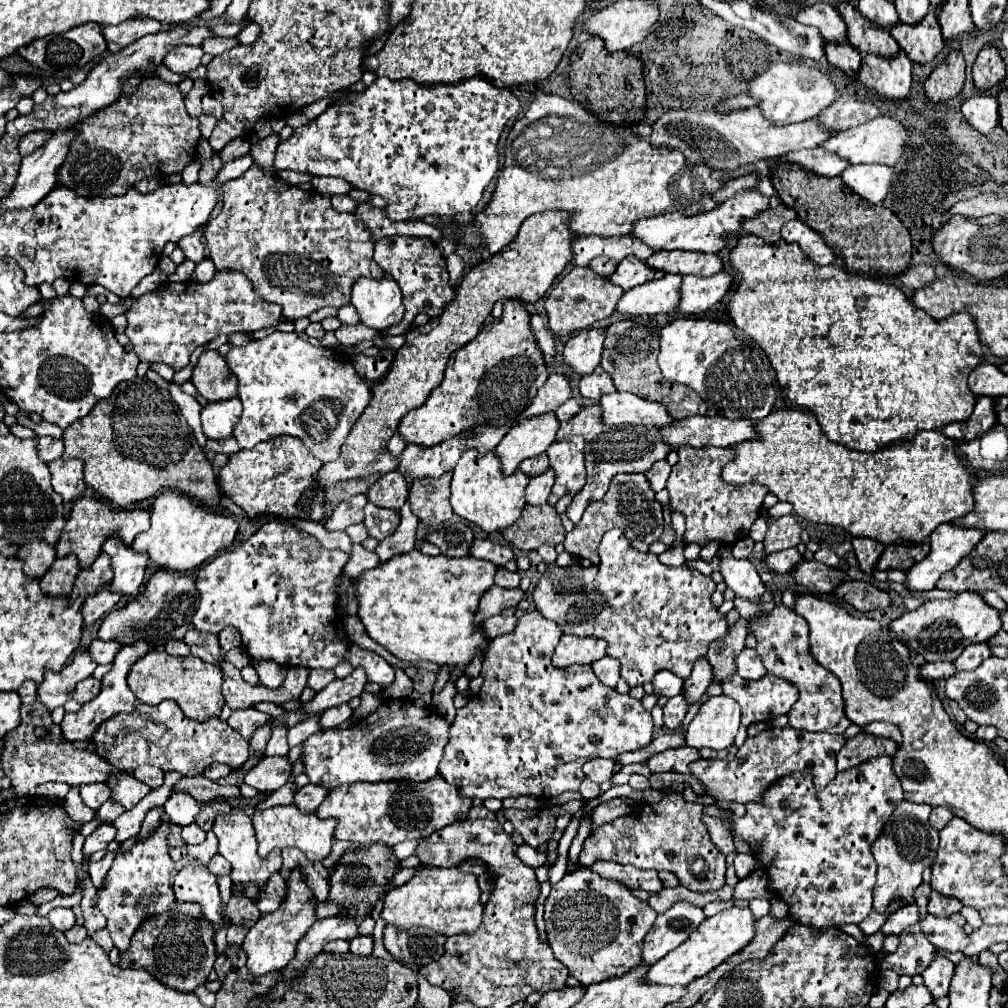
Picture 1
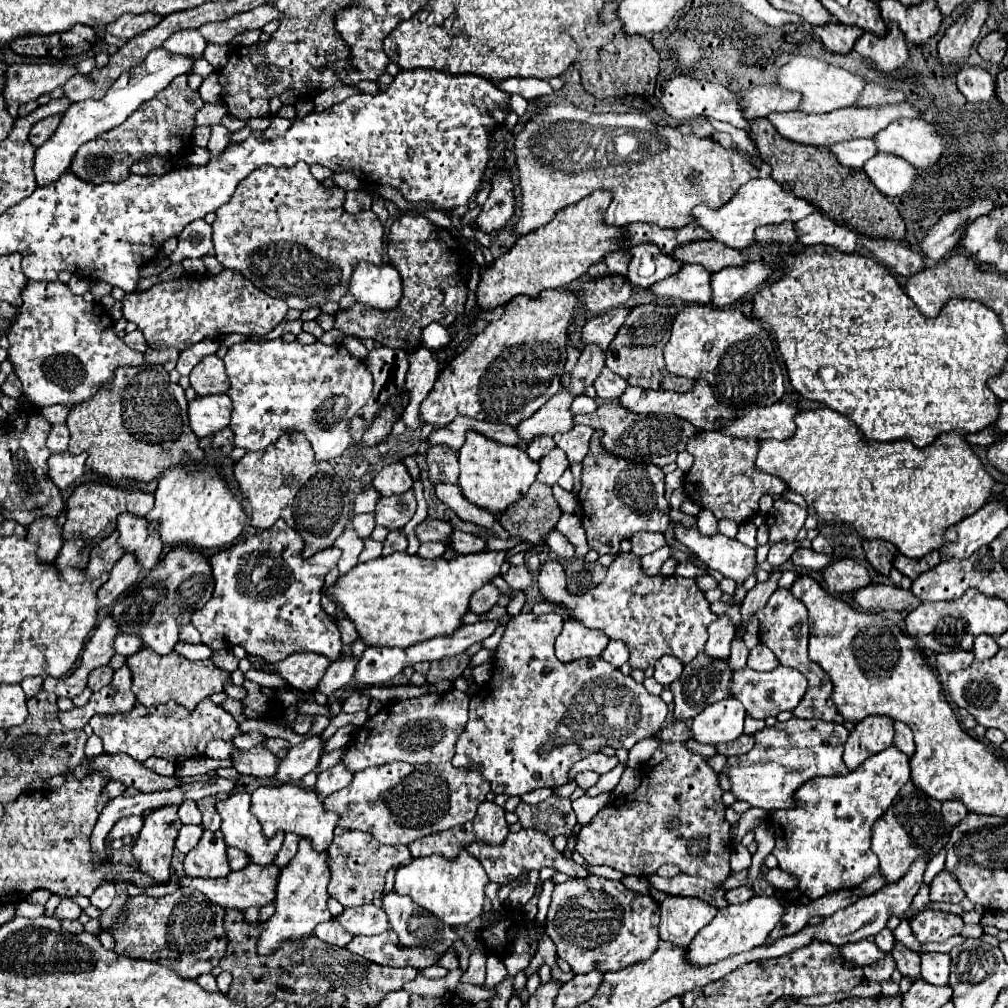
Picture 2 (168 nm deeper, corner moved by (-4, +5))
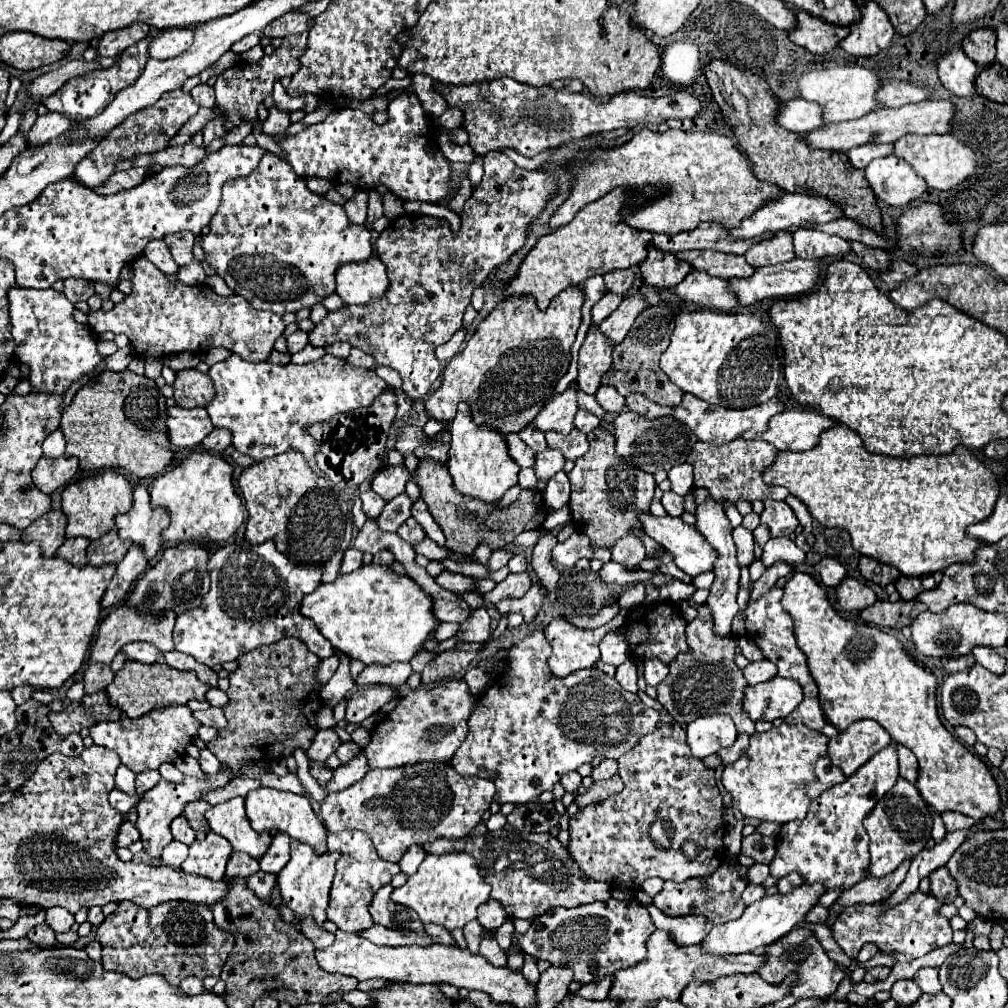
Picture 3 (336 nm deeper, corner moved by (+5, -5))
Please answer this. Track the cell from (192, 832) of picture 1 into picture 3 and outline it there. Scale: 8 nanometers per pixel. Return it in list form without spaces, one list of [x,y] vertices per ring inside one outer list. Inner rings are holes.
[[[171,841],[165,849],[163,849],[163,855],[161,855],[161,859],[163,859],[163,863],[165,865],[169,865],[169,867],[181,867],[181,863],[185,861],[185,857],[187,857],[187,845],[183,845],[183,843],[179,843],[179,841]]]

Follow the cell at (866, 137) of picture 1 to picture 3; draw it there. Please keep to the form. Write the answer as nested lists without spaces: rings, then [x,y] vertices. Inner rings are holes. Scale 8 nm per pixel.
[[[905,135],[899,141],[895,141],[893,155],[913,165],[913,169],[927,181],[927,185],[937,191],[957,187],[959,183],[971,179],[979,169],[975,151],[967,143],[959,141],[955,135]]]

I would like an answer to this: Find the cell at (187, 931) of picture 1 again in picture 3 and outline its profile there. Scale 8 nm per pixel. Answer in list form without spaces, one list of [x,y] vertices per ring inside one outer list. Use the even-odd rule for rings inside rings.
[[[119,903],[97,927],[97,941],[103,947],[103,969],[133,979],[155,973],[165,977],[171,985],[179,985],[187,975],[199,979],[209,975],[219,977],[235,943],[229,931],[215,927],[211,909],[199,907],[197,903],[161,903],[153,909],[143,909],[135,903]]]

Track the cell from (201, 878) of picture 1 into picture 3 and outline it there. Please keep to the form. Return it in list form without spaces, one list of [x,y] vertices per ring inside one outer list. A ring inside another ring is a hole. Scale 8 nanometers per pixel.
[[[213,831],[197,833],[195,843],[189,847],[189,857],[183,861],[181,869],[185,873],[195,873],[219,881],[225,877],[225,865],[231,853],[231,843],[227,843],[227,839],[223,839],[221,835]]]

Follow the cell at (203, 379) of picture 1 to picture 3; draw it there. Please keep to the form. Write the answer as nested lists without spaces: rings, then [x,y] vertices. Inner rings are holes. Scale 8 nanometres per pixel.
[[[183,369],[177,373],[177,379],[173,383],[173,399],[183,409],[193,407],[205,407],[211,397],[215,395],[211,377],[207,373],[201,373],[197,369]]]

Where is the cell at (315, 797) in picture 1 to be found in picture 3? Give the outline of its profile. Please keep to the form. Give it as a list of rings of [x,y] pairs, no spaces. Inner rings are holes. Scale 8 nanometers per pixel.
[[[361,751],[349,763],[345,763],[345,765],[341,765],[341,767],[335,769],[335,775],[329,781],[329,785],[325,787],[325,791],[327,793],[341,791],[341,789],[345,789],[345,787],[361,781],[367,771],[369,771],[369,767],[367,767],[367,755],[363,755],[363,751]]]

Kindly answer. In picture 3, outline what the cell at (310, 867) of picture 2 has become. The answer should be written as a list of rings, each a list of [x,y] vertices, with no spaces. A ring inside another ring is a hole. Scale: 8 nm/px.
[[[299,841],[291,843],[291,859],[289,863],[283,867],[283,871],[277,875],[279,881],[279,891],[281,891],[281,899],[283,903],[295,911],[297,921],[305,919],[305,917],[313,917],[317,925],[323,925],[327,915],[327,903],[329,903],[329,889],[333,883],[333,875],[335,875],[335,861],[339,859],[339,851],[335,853],[323,853],[317,855],[313,851],[313,847],[303,845]]]

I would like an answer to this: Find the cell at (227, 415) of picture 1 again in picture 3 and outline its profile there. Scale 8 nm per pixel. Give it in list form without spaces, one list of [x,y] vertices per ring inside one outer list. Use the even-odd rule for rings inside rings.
[[[203,407],[167,409],[167,437],[173,447],[195,447],[211,433],[211,429],[211,419]]]

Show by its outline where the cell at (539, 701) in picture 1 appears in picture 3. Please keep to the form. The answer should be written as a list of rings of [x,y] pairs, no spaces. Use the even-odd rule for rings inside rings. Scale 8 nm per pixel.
[[[543,631],[529,633],[519,645],[513,645],[509,649],[509,671],[503,673],[503,679],[495,681],[487,691],[499,691],[499,695],[489,697],[483,695],[483,699],[477,703],[471,719],[469,719],[469,735],[465,743],[455,751],[451,765],[461,775],[477,775],[495,781],[497,803],[529,803],[537,799],[543,791],[553,789],[555,783],[559,783],[561,775],[567,771],[575,771],[583,763],[591,763],[595,757],[609,757],[619,759],[629,749],[635,747],[635,743],[657,729],[659,713],[651,707],[647,707],[635,693],[625,691],[617,679],[607,677],[597,667],[589,667],[583,671],[575,671],[567,677],[553,677],[547,667],[549,657],[549,643],[543,635]]]

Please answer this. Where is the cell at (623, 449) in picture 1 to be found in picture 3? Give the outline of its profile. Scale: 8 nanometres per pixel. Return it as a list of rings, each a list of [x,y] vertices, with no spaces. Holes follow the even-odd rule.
[[[631,411],[619,413],[613,421],[613,435],[617,439],[615,451],[619,457],[631,459],[639,469],[647,473],[657,471],[669,471],[675,465],[681,465],[687,461],[687,455],[691,453],[691,447],[697,443],[697,435],[681,421],[673,417],[659,417],[659,419],[643,419],[643,415],[635,415]]]

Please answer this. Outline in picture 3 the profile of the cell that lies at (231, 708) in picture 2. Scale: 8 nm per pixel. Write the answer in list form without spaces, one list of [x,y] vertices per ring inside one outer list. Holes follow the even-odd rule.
[[[209,707],[207,711],[195,711],[193,715],[203,725],[209,725],[209,727],[215,727],[215,729],[227,727],[227,719],[223,717],[223,711],[217,709],[217,707]]]

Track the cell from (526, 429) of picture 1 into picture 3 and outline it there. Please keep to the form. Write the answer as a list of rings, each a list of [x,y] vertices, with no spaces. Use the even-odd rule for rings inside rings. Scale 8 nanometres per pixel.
[[[573,383],[573,387],[569,387],[567,391],[563,391],[559,397],[555,397],[549,405],[545,405],[539,415],[535,417],[535,425],[537,429],[545,431],[557,431],[557,433],[569,433],[575,425],[575,413],[579,411],[577,405],[577,383]]]

